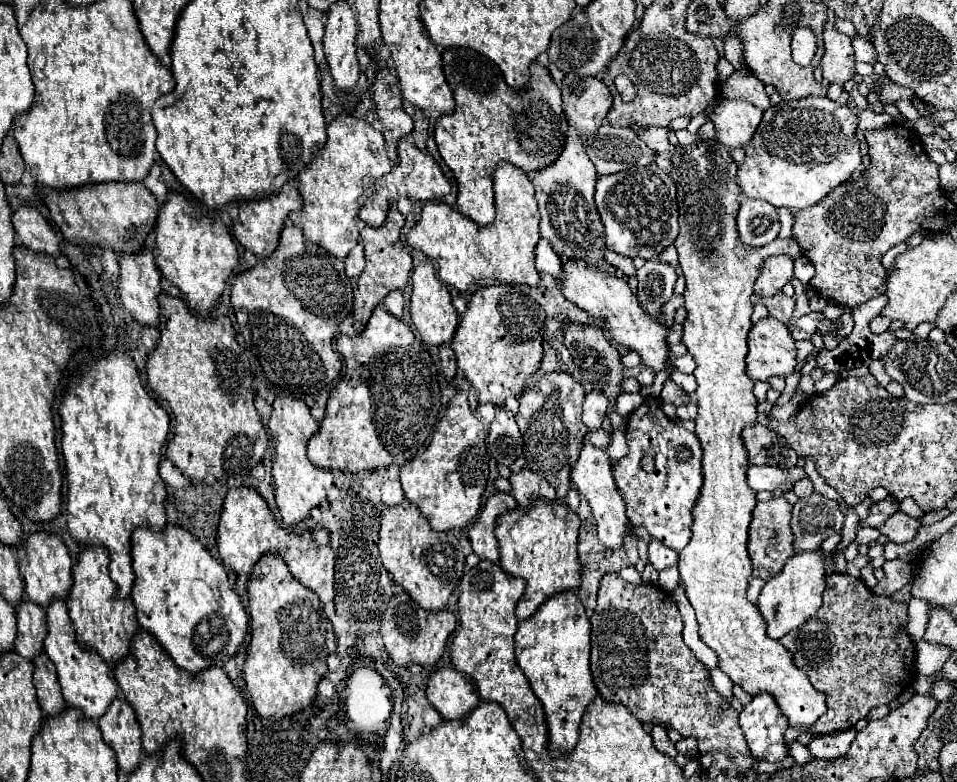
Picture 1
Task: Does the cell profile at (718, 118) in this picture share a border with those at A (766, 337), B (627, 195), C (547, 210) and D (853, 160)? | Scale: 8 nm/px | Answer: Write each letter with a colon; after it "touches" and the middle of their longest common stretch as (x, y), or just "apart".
A: apart
B: apart
C: apart
D: touches (756, 129)

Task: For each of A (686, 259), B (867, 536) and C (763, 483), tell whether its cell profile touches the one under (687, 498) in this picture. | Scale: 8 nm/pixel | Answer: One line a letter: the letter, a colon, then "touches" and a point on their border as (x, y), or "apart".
A: touches (699, 490)
B: apart
C: apart

